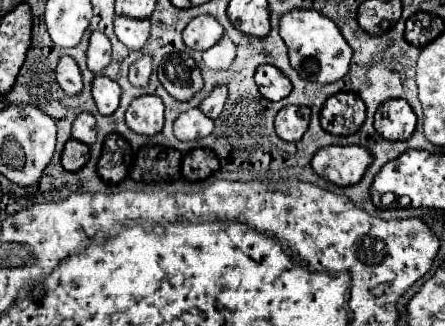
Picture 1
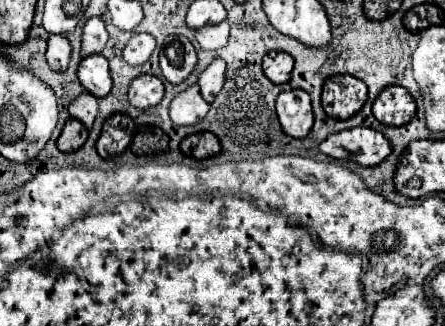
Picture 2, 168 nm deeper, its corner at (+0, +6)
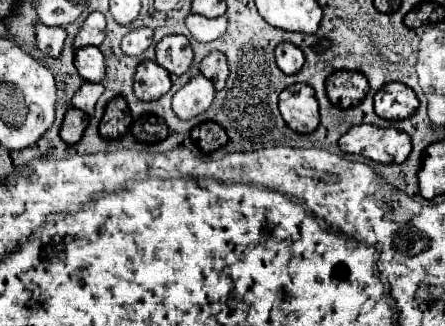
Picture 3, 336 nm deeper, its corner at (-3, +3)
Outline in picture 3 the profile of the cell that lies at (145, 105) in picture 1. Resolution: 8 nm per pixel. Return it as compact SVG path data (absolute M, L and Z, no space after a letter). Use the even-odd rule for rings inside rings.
M142 61L134 73L134 93L140 101L156 101L170 89L170 75L154 61Z

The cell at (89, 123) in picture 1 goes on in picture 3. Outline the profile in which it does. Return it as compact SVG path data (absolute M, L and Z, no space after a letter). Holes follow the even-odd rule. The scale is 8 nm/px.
M84 81L80 85L80 89L74 93L72 97L72 105L88 115L94 113L94 107L96 107L96 101L100 99L104 91L104 85L102 83L90 83L90 81Z

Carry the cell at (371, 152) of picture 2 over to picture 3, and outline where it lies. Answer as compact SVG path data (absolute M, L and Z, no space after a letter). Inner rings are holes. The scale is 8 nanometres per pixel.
M354 125L338 141L340 149L354 155L364 155L378 163L402 163L412 151L408 133L394 127Z

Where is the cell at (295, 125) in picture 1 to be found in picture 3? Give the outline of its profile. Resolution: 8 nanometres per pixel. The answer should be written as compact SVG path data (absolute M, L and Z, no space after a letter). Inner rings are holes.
M294 83L280 93L280 113L286 125L298 133L318 127L318 101L314 89L306 83Z

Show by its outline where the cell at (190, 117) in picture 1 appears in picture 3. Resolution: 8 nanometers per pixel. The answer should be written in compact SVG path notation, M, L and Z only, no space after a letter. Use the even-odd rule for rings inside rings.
M204 75L192 77L182 89L172 97L172 109L180 119L192 119L204 113L214 99L214 83Z

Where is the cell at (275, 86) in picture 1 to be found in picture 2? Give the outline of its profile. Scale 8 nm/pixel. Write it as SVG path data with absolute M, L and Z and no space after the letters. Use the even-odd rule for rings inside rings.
M269 52L263 58L263 74L273 84L287 84L293 70L293 58L285 52Z

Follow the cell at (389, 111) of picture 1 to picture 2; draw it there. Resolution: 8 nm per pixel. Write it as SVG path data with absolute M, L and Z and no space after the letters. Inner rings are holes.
M389 86L373 102L373 114L381 124L403 126L415 116L415 100L403 86Z

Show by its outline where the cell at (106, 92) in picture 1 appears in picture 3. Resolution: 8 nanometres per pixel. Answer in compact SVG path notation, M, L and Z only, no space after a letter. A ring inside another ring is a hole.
M94 45L80 47L74 51L74 59L76 59L74 65L84 81L100 83L104 79L104 75L106 75L104 55L98 51L98 47L94 47Z

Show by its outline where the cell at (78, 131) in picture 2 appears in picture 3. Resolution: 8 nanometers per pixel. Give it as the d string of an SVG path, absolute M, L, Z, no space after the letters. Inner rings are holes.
M70 107L64 115L64 121L62 121L62 127L60 127L60 137L66 143L78 143L86 125L88 125L88 115L78 111L76 107Z

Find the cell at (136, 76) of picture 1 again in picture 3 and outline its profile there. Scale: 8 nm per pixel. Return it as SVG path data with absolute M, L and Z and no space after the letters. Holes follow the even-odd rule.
M140 27L140 29L130 31L120 43L120 47L122 47L122 51L126 55L142 55L144 49L150 47L150 45L152 45L152 31L150 31L150 27Z

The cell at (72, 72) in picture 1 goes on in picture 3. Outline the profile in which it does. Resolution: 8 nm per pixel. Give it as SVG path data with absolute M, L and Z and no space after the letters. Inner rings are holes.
M36 23L34 27L36 31L36 45L42 53L50 55L50 57L58 57L66 39L66 31L64 27L46 27L42 23Z

